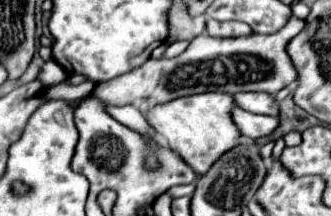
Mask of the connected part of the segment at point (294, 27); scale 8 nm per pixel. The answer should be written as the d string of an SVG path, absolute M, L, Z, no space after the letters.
M291 17L287 25L273 35L257 35L251 33L247 37L233 39L215 39L209 35L199 35L189 41L189 47L175 59L147 59L147 63L135 67L135 71L127 71L127 75L119 75L115 79L97 83L93 93L103 103L111 105L129 105L137 97L149 97L157 103L167 103L177 97L197 95L205 91L221 91L221 93L239 93L239 91L265 91L269 95L277 95L283 87L289 87L297 79L295 65L291 57L287 57L287 43L301 33L305 23L297 17Z

